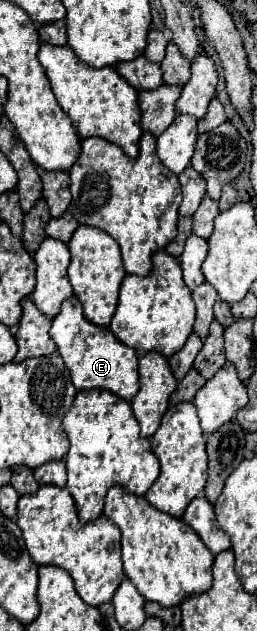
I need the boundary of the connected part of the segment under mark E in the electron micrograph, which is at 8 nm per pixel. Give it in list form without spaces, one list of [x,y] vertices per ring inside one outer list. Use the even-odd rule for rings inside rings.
[[[73,295],[71,299],[63,301],[59,315],[53,317],[51,339],[57,345],[59,355],[63,357],[65,365],[71,371],[71,379],[79,391],[83,389],[107,389],[119,395],[125,401],[131,401],[139,391],[139,375],[137,375],[137,353],[123,345],[115,335],[111,335],[109,327],[99,327],[83,315],[79,299]]]

